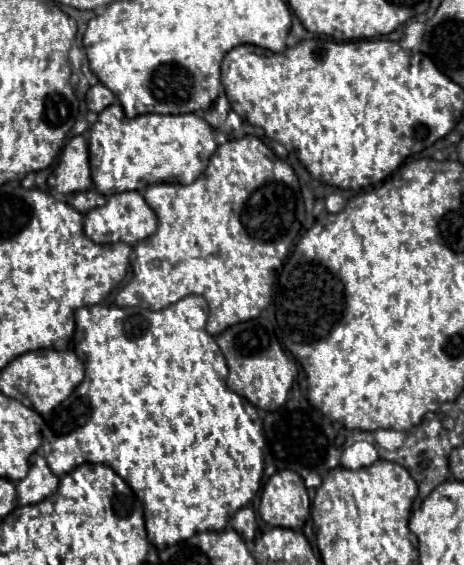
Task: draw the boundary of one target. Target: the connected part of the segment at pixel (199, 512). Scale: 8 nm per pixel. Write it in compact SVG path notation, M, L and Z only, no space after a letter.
M190 294L158 312L96 304L76 310L74 318L74 352L84 362L86 376L68 400L46 416L40 452L50 470L64 476L86 462L110 466L142 503L147 538L158 549L204 530L224 530L234 512L260 490L266 443L258 417L262 408L226 386L226 360L215 337L206 332L206 300Z

